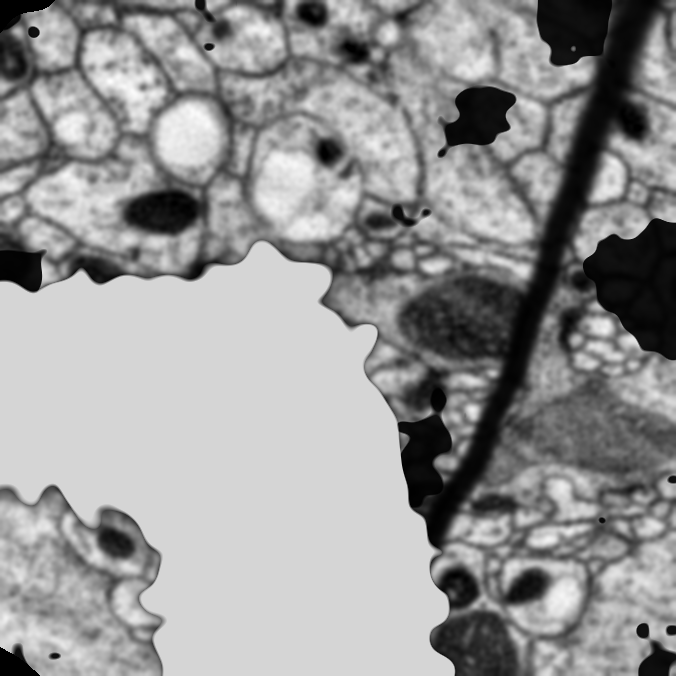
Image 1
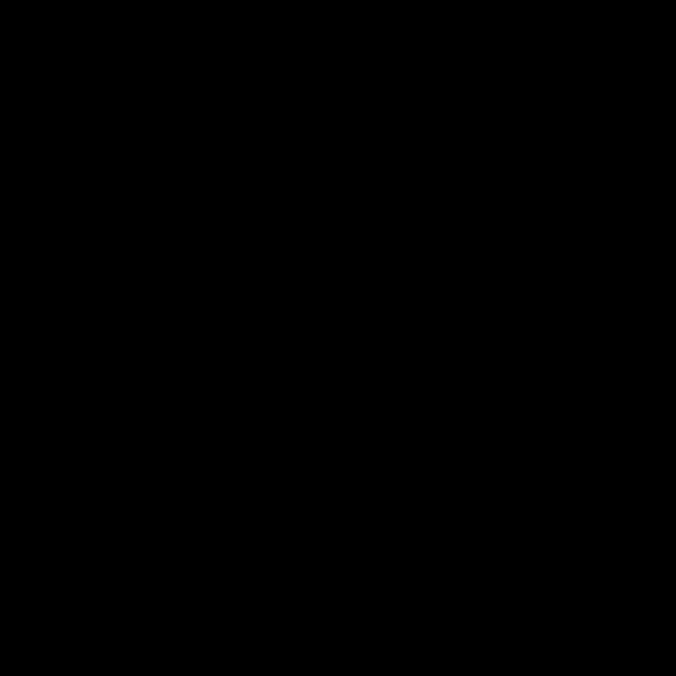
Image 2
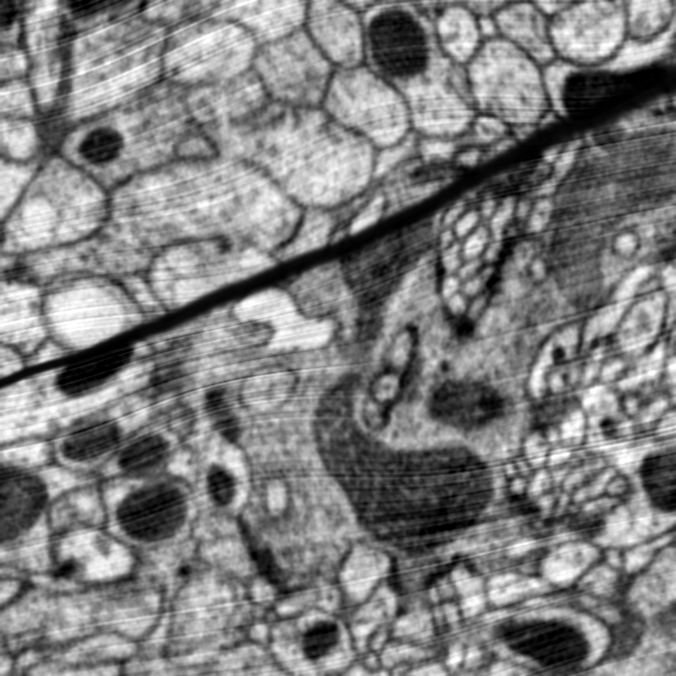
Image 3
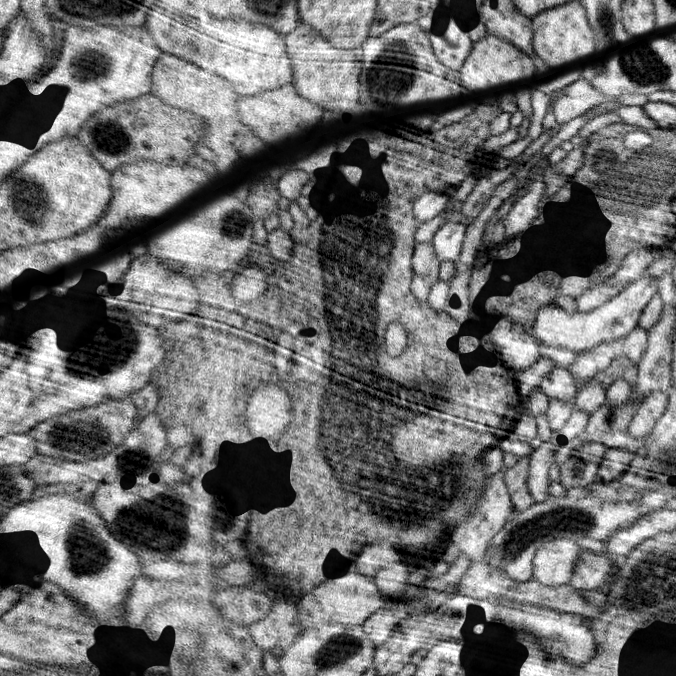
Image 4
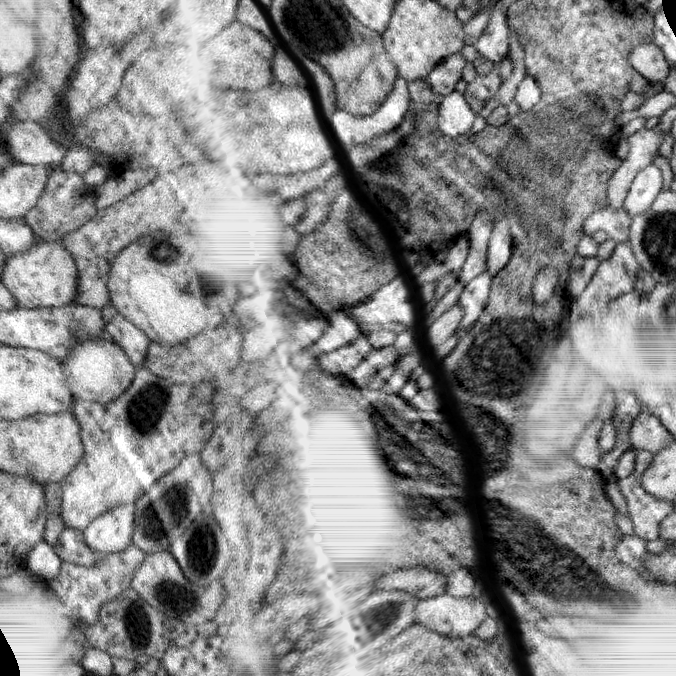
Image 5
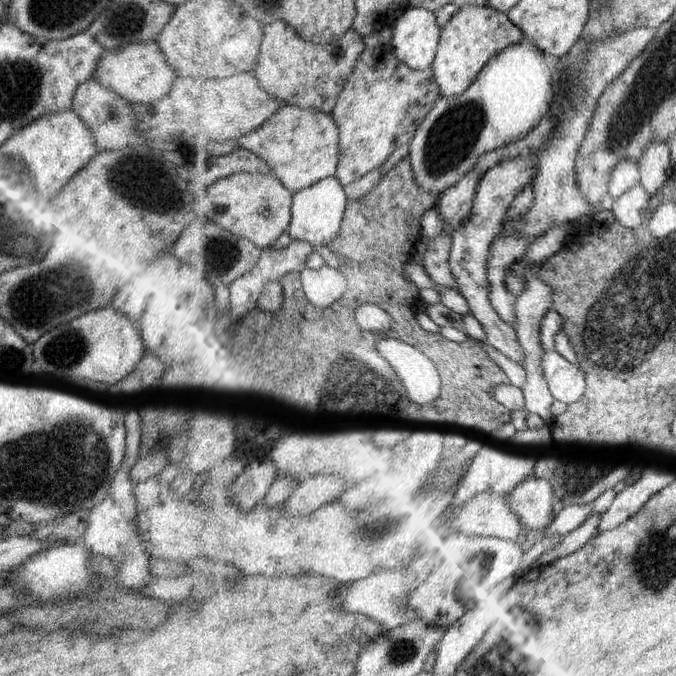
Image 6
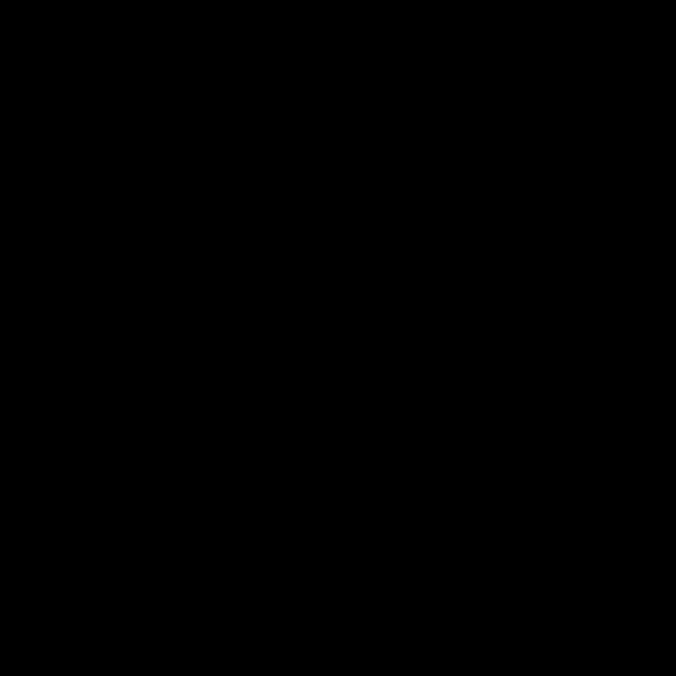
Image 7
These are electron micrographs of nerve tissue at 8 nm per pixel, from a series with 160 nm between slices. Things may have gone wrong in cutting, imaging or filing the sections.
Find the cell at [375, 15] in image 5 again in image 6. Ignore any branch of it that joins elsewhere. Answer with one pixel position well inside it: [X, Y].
[415, 35]

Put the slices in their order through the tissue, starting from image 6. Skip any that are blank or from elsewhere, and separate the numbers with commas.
6, 4, 3, 1, 5

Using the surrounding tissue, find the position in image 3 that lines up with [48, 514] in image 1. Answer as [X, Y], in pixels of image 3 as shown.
[250, 660]

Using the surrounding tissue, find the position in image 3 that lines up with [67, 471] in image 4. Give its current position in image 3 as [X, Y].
[67, 479]

